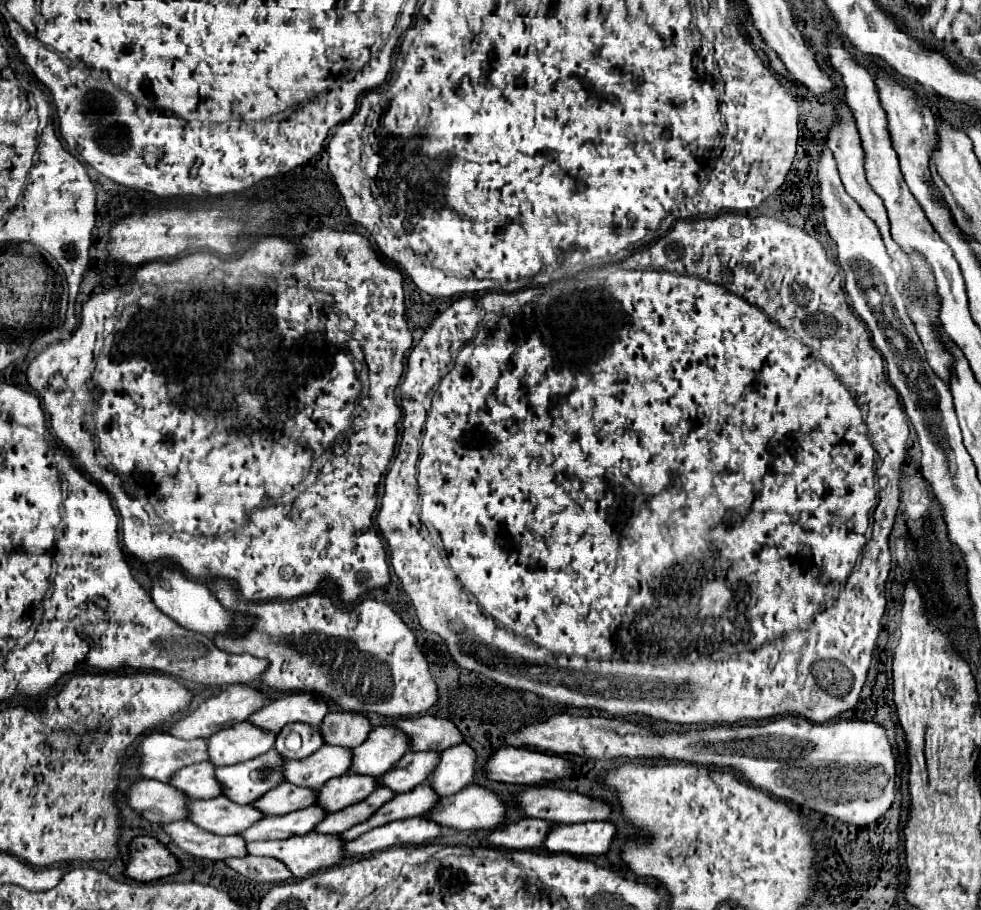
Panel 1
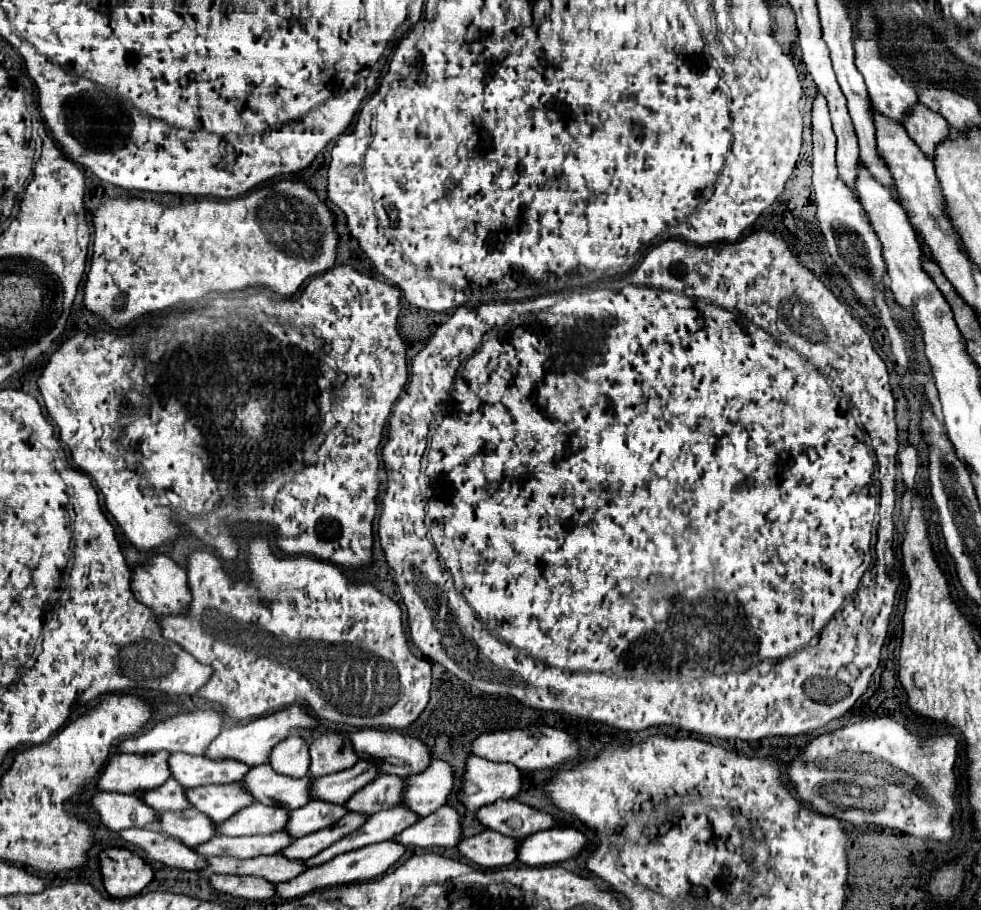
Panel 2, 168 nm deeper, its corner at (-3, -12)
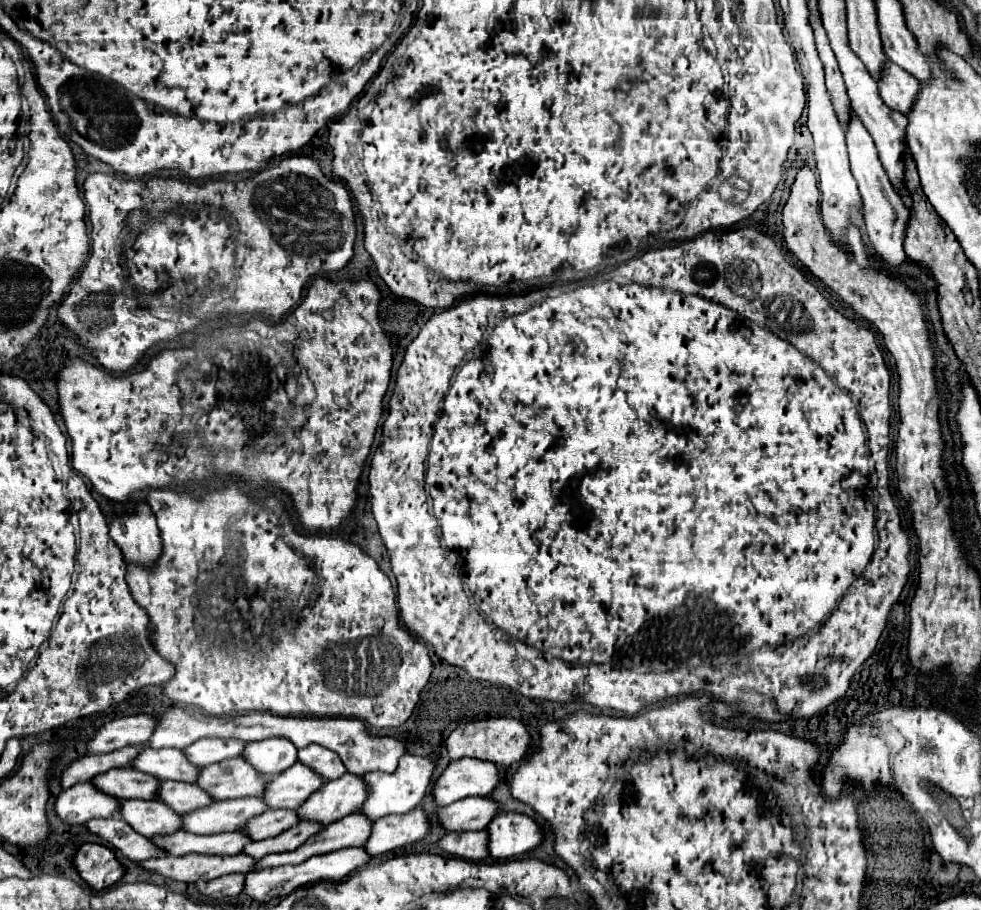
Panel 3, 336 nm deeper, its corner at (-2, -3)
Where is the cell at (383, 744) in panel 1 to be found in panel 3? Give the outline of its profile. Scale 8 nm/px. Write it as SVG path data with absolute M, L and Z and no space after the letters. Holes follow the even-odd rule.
M296 762L286 772L268 782L262 798L270 808L296 810L310 796L310 792L316 792L316 788L320 788L322 784L324 782L320 776L316 776L316 772Z

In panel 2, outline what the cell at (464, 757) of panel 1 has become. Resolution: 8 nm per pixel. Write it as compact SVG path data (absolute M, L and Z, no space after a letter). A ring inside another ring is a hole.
M433 759L423 773L407 777L403 803L423 819L447 803L453 787L453 765L443 759Z

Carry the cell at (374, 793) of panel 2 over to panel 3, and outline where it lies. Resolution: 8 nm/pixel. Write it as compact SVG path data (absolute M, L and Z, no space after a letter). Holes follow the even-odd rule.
M346 774L338 780L326 782L318 788L300 808L298 818L302 822L316 822L322 826L332 824L352 812L356 812L366 800L366 784L360 776Z

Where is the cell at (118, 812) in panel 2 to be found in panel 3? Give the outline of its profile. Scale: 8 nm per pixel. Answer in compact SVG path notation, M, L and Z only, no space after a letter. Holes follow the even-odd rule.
M92 782L74 784L56 796L54 810L62 822L84 824L92 818L108 818L118 812L118 798L108 796L92 786Z

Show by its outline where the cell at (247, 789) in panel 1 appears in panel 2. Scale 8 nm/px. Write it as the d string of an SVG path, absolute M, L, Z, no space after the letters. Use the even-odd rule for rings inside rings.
M239 783L201 785L195 789L187 789L187 799L195 809L209 815L215 823L223 823L239 809L245 809L247 805L255 803L251 793L243 793L243 785Z

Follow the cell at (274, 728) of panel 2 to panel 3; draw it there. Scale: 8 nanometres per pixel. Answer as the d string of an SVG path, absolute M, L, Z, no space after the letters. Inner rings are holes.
M204 738L192 744L190 748L184 748L184 756L198 768L204 768L206 764L216 764L226 758L236 758L242 754L242 748L246 744L240 740L220 740L220 738Z

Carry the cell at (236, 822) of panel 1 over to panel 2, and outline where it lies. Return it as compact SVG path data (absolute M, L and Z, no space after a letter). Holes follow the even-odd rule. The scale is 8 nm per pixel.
M185 809L175 813L161 813L159 825L163 833L169 833L177 839L181 839L185 845L195 847L207 843L211 837L215 837L215 829L219 827L209 817L203 817L197 809Z

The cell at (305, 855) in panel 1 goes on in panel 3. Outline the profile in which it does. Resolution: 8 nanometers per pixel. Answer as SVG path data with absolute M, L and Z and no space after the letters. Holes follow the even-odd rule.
M190 854L190 856L162 856L162 858L150 858L142 860L140 866L148 872L156 872L164 878L194 884L196 880L214 880L226 874L252 872L252 866L256 864L254 858L238 854L238 856L204 856L204 854Z

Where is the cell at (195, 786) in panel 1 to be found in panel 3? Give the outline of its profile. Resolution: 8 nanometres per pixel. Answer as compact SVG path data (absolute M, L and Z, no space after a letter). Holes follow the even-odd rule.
M118 768L110 770L106 774L98 774L92 784L102 790L104 794L110 794L118 800L130 800L130 798L142 798L152 800L158 792L158 780L154 776L146 776L142 772L136 772L132 768Z

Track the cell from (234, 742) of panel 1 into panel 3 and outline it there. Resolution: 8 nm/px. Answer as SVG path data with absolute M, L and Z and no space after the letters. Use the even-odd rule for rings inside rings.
M144 748L132 762L130 768L156 776L158 780L180 780L192 782L198 778L200 768L190 764L182 750L178 748Z

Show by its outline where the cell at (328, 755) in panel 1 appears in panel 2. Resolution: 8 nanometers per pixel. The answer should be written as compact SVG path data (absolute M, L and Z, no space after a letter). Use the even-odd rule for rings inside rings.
M267 763L253 767L245 775L243 785L263 805L279 805L293 811L311 801L311 775L283 777L273 773L271 765Z

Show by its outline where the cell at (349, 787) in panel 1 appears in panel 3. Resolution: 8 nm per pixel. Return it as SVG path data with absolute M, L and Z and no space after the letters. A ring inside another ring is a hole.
M268 808L266 812L262 812L262 816L254 816L254 820L250 820L250 824L246 824L242 832L246 832L254 842L258 842L258 840L278 836L280 832L284 832L286 828L298 822L300 820L294 810L270 810Z

